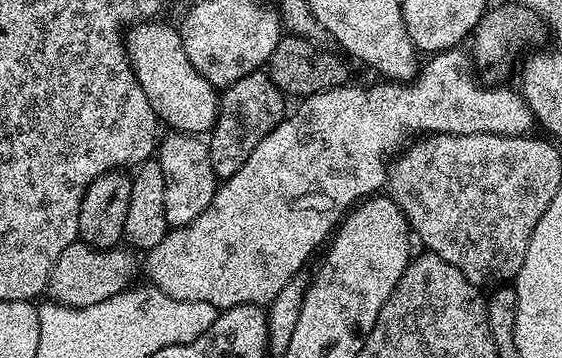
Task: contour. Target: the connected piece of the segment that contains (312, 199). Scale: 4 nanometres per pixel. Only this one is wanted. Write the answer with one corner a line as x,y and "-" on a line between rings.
455,49
435,54
427,59
430,60
427,63
425,60
424,66
408,83
378,81
375,87
347,85
328,89
324,93
305,96
299,102
302,104
295,111
293,108
289,114
279,121
276,129
272,129
272,133
268,133
268,137
264,137
264,141
260,141
260,145
256,145
256,149
252,149
252,157
248,157
248,161
244,161
244,165
240,165
237,173
219,186
208,205
208,209
204,209
204,213
200,213
200,217
196,217
196,221
192,221
186,227
175,227
167,230
164,241
160,241
160,245
156,245
152,250
145,252
144,275
146,271
147,277
150,278
147,279
149,286
162,291
173,299
188,303
207,303
216,309
248,305
249,303
268,305
278,296
280,289
284,289
284,285
288,285
288,281
292,281
292,277
303,270
302,266
313,257
314,250
318,246
321,248
331,238
332,232
342,222
347,212
359,201
381,192
387,186
388,164
392,157
397,156
411,141
428,135
475,135
476,133
524,135
531,130
530,126
532,128
535,126
535,117
521,94
515,88
513,91
512,88
506,87
510,85
487,85
483,82
472,70
472,59
467,52
465,55
462,49

